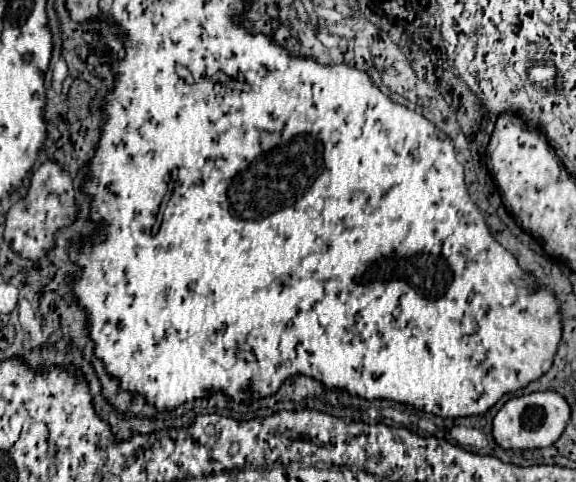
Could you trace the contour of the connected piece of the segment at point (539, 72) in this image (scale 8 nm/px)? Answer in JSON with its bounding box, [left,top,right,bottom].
[529,65,555,89]

